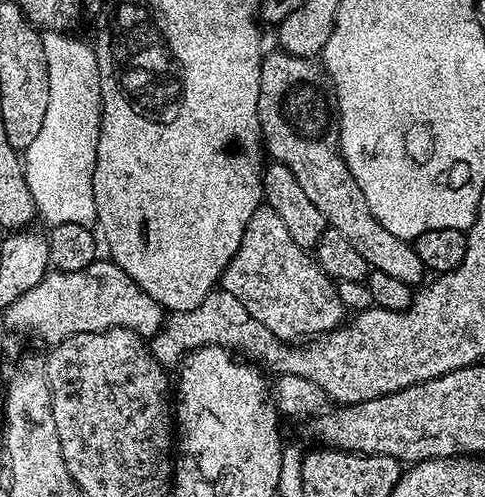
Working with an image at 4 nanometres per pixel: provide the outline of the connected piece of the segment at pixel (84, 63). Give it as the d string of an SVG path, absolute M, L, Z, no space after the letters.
M48 31L42 36L42 47L46 51L46 67L50 79L50 103L46 103L46 119L42 119L42 128L39 129L34 143L30 143L28 149L23 150L22 160L24 162L24 174L26 183L30 187L30 195L34 195L37 214L48 220L49 226L58 223L82 223L92 227L97 224L96 204L94 203L94 171L96 170L96 156L98 155L98 139L100 138L100 120L102 119L102 95L100 94L100 76L98 75L98 59L96 50L91 44L79 41L76 37L67 37L69 34L64 31Z

